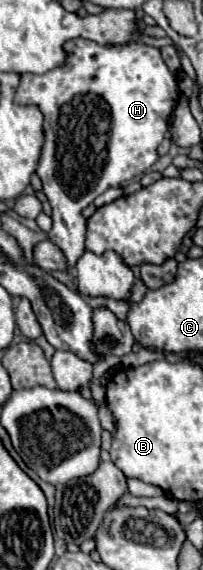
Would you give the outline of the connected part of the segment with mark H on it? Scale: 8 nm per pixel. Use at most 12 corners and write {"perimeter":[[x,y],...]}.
{"perimeter":[[76,38],[20,74],[70,268],[96,196],[142,176],[178,78],[142,42]]}

